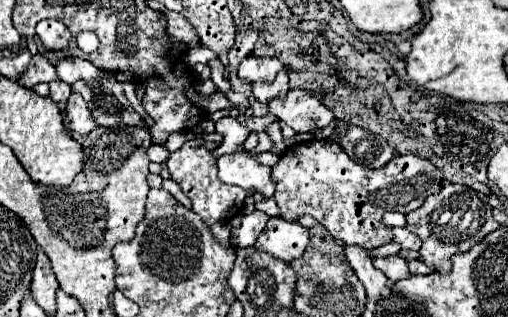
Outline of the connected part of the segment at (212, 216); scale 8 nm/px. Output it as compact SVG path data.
M188 140L180 150L172 152L166 162L166 168L170 172L170 178L174 182L178 182L182 192L190 198L192 212L196 212L206 226L212 226L216 222L226 222L240 212L244 198L246 198L246 190L220 182L216 176L216 172L218 172L216 158L212 156L210 150L198 146L194 140Z

